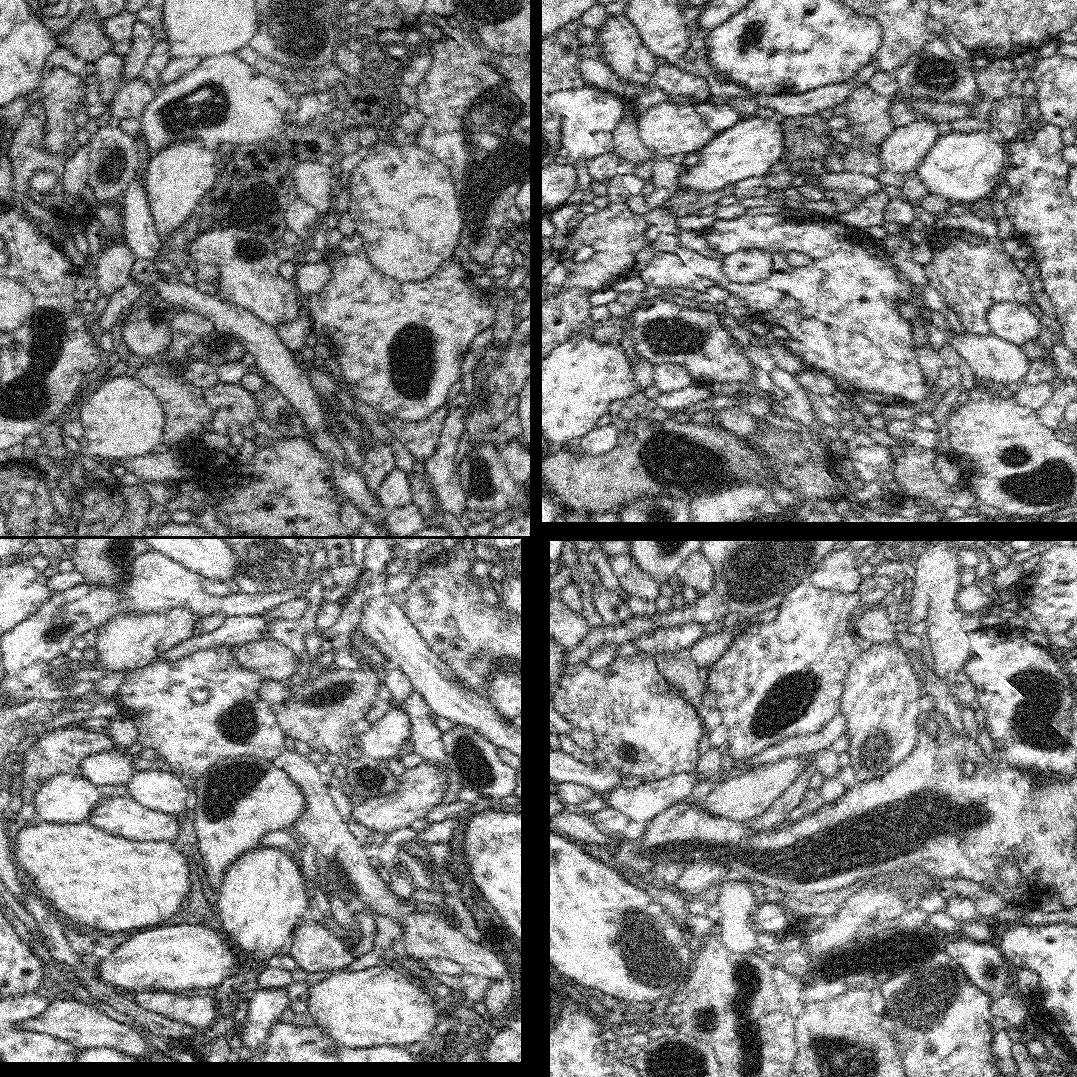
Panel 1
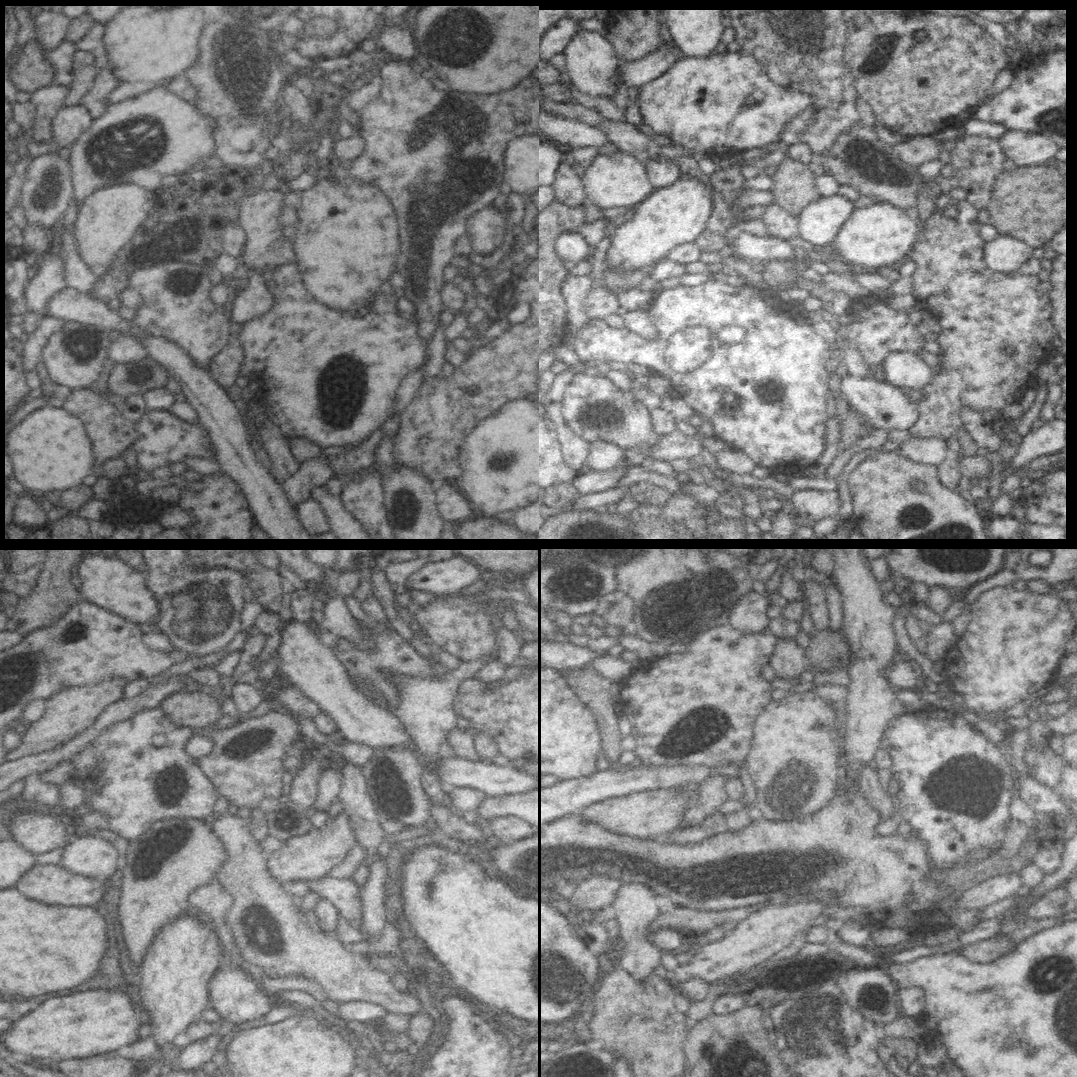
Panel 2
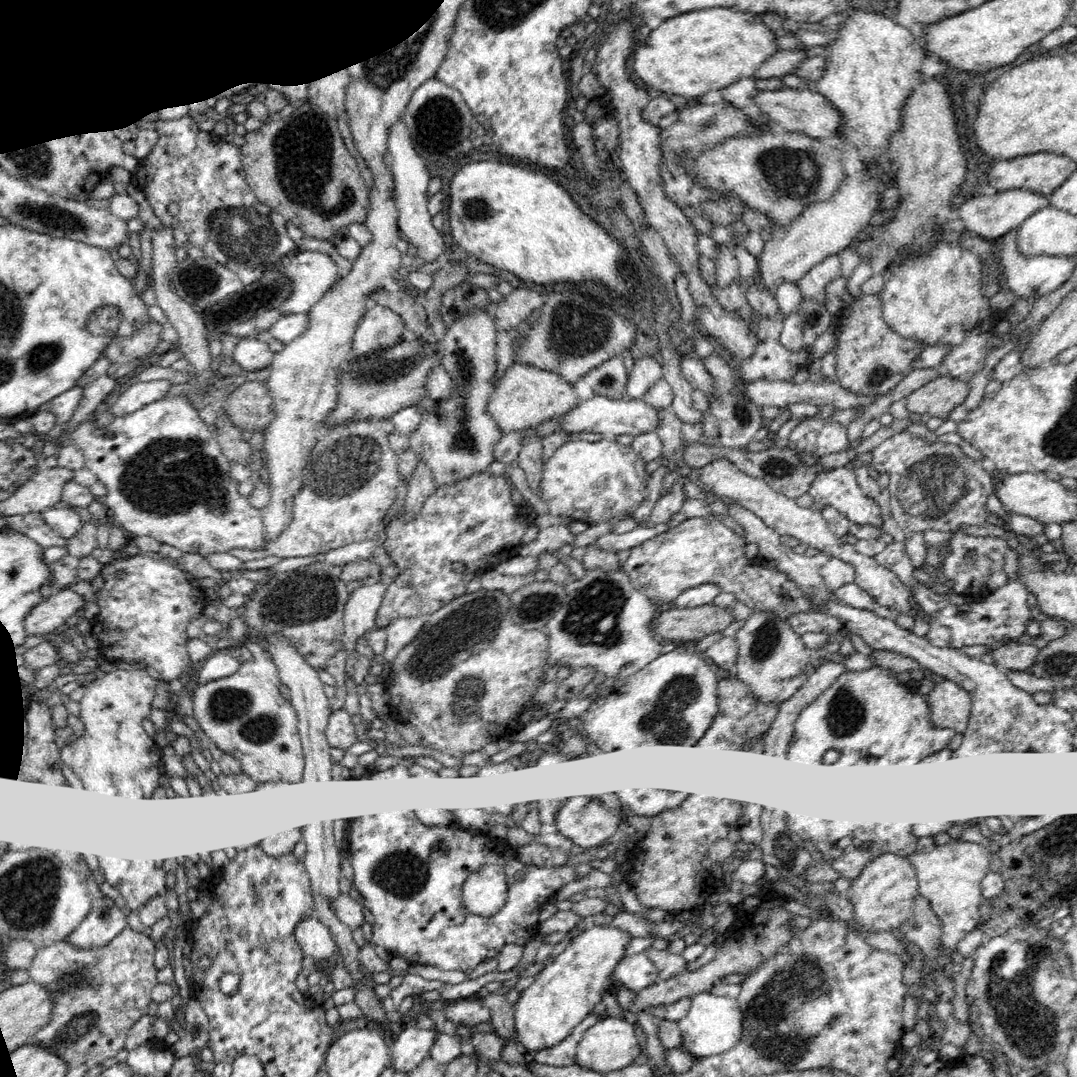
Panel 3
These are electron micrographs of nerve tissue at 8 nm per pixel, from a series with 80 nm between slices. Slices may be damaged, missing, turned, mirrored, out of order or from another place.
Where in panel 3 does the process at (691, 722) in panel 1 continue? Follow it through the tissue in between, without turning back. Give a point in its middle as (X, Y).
(601, 481)

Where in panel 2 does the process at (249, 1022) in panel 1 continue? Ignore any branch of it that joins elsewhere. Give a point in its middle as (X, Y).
(194, 1056)

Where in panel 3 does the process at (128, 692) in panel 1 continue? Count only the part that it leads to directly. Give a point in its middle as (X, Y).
(937, 296)

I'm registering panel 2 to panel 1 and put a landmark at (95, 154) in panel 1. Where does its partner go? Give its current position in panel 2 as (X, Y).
(27, 186)

